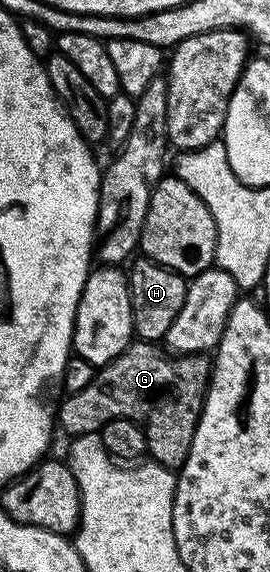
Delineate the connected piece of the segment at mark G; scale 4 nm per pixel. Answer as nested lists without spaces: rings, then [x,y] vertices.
[[[135,340],[125,352],[121,352],[121,356],[98,367],[86,388],[81,388],[81,392],[67,394],[60,401],[57,407],[57,422],[61,430],[64,430],[67,436],[93,434],[102,430],[109,420],[132,418],[142,426],[147,441],[147,454],[154,461],[168,468],[182,467],[191,447],[195,425],[199,423],[199,413],[203,411],[203,395],[207,393],[207,382],[211,378],[212,359],[203,354],[168,356],[162,349],[159,351],[159,348],[156,343]]]

